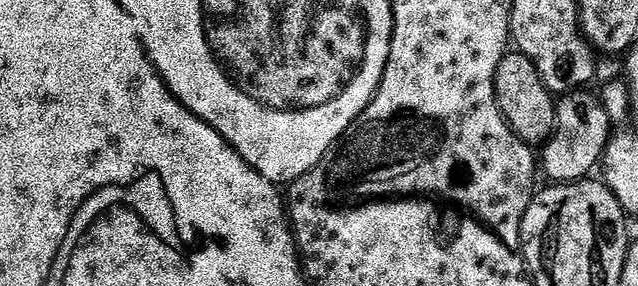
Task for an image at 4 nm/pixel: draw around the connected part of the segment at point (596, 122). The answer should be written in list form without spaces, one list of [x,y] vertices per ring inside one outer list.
[[[576,90],[558,97],[555,106],[555,130],[550,140],[541,148],[541,168],[547,171],[548,181],[551,182],[574,182],[592,175],[591,172],[602,161],[603,154],[607,150],[607,143],[613,135],[613,122],[609,114],[603,109],[602,99],[598,95],[590,96],[590,91]]]

